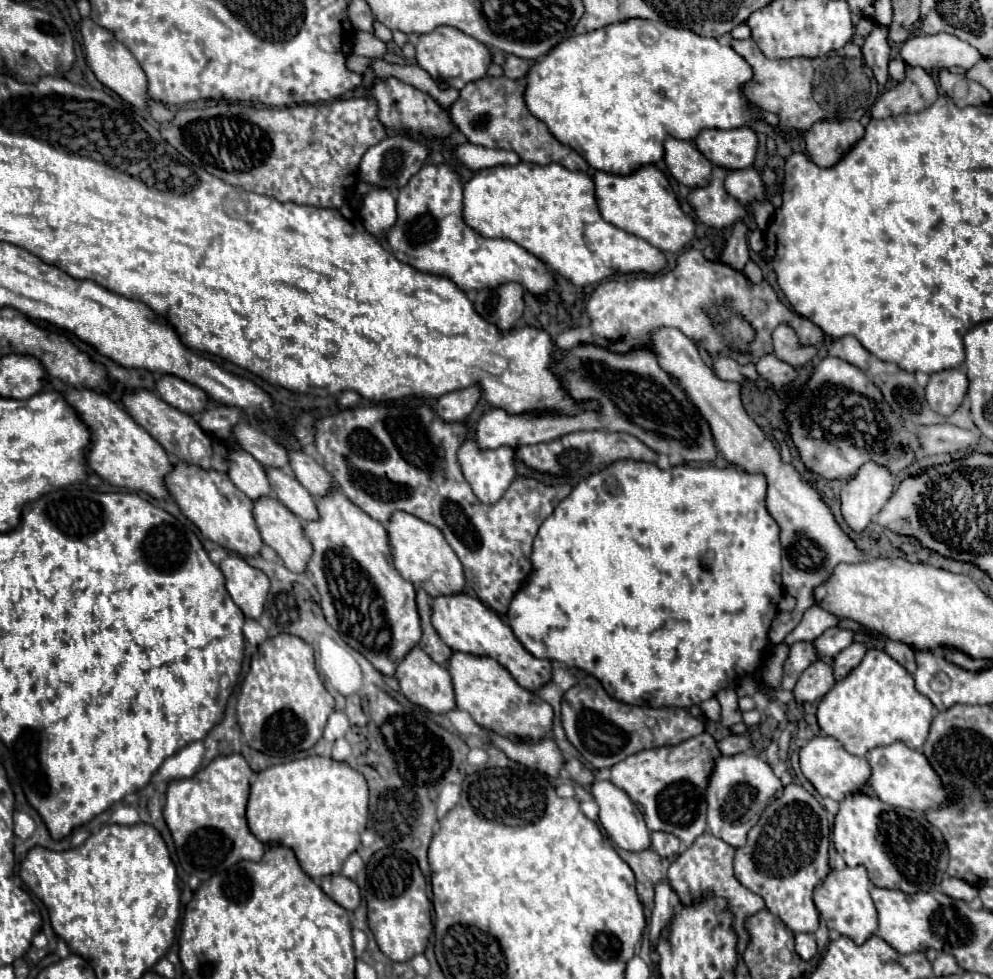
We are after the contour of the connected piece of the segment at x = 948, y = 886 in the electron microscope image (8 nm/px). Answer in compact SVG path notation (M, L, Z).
M945 877L941 881L941 893L953 897L953 899L959 899L959 901L973 901L977 897L977 887L969 885L967 881L963 879L955 879L955 877Z

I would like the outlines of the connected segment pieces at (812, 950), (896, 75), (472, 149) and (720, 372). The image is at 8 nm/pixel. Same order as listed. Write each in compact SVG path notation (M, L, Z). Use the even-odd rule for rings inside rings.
M799 933L795 935L795 951L803 961L809 961L817 953L817 943L811 933Z
M891 59L889 61L889 77L895 81L905 79L905 63L901 59Z
M463 143L457 149L459 161L473 171L495 167L495 165L517 165L521 159L515 151L503 151L503 149L485 149L473 143Z
M719 353L719 355L713 357L713 371L723 381L743 383L745 379L751 379L751 381L757 379L757 371L755 371L755 365L753 363L739 365L733 357L729 357L725 353Z

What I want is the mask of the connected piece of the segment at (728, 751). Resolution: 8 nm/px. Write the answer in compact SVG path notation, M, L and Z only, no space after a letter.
M727 735L721 741L717 741L717 745L723 755L735 755L735 753L747 751L751 747L751 741L745 735Z

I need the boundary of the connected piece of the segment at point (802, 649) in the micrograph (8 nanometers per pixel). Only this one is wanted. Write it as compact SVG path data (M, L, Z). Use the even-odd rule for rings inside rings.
M801 641L801 643L791 645L789 659L785 661L785 673L783 673L781 689L793 691L793 687L795 687L799 675L801 675L809 665L813 665L817 659L819 659L819 655L815 653L813 641Z

